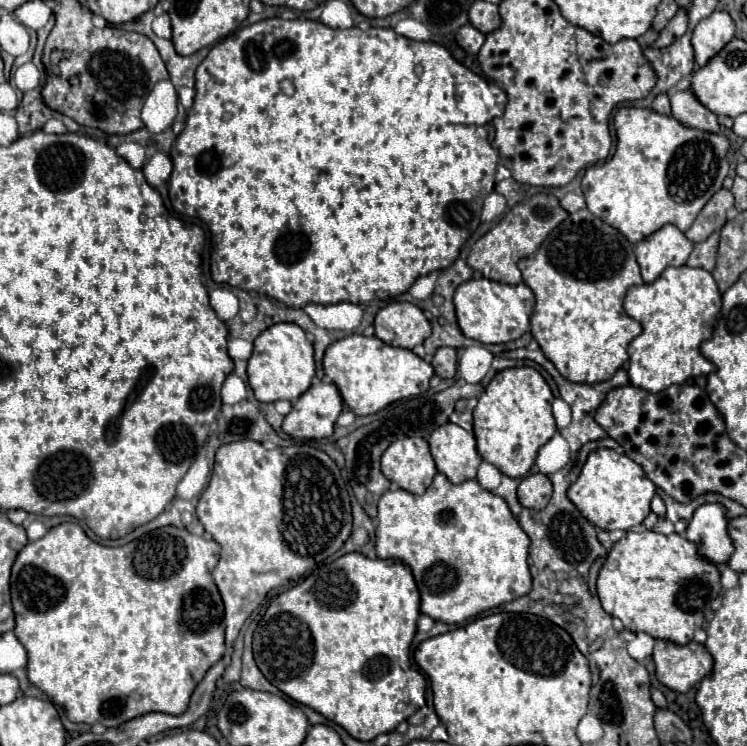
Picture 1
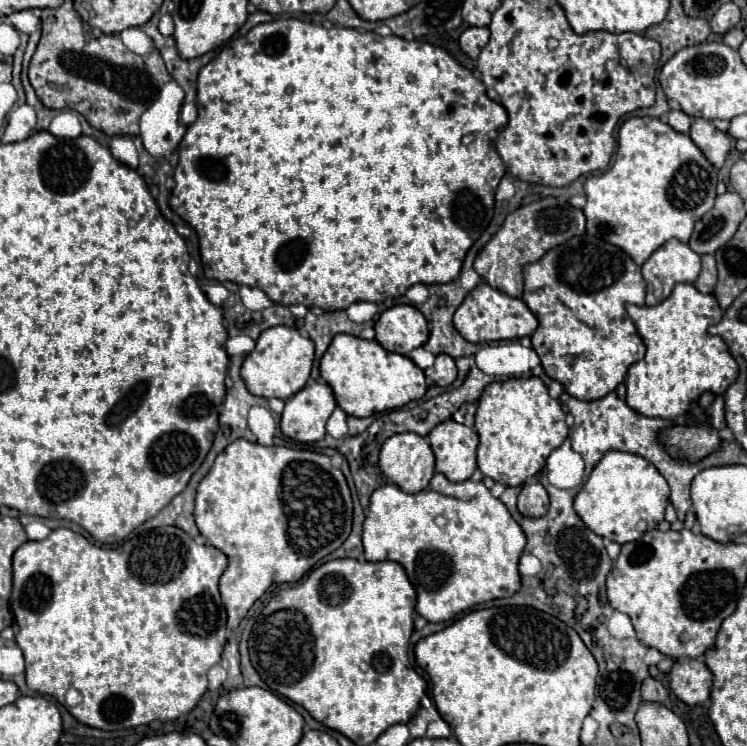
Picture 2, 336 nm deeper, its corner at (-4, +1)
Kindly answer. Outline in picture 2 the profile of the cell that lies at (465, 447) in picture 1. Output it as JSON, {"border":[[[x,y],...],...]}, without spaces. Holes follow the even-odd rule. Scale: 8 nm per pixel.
{"border":[[[454,419],[436,425],[430,435],[430,447],[436,455],[436,471],[444,473],[452,483],[466,481],[476,469],[478,435],[474,429]]]}

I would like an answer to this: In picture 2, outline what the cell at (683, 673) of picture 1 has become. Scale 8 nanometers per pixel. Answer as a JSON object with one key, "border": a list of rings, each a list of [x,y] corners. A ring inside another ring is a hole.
{"border":[[[676,659],[668,673],[672,693],[686,705],[700,705],[710,697],[712,671],[698,659]]]}

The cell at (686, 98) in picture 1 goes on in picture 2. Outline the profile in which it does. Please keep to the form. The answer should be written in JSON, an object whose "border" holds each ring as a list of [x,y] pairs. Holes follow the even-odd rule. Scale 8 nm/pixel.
{"border":[[[696,117],[690,127],[690,137],[718,169],[724,165],[724,159],[730,151],[730,139],[724,131],[718,131],[712,121]]]}

